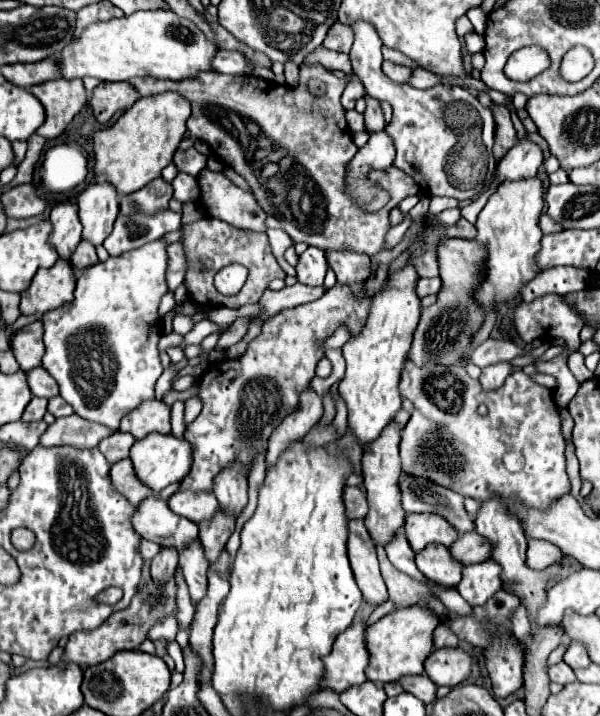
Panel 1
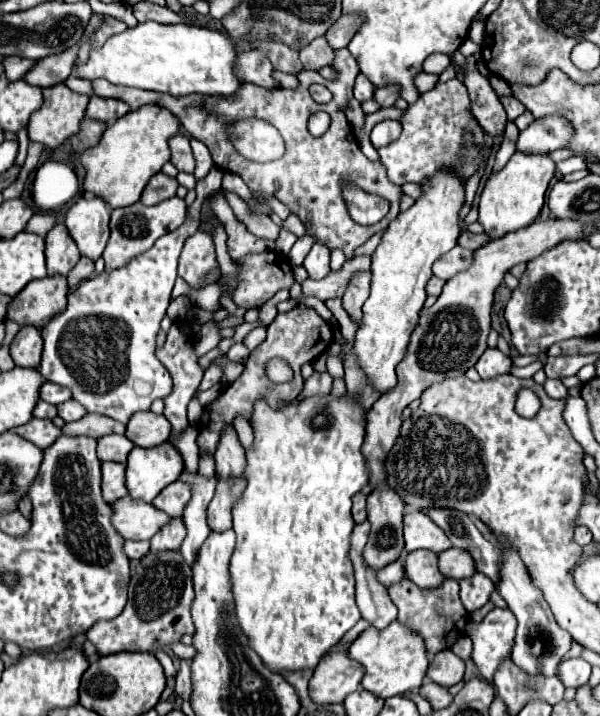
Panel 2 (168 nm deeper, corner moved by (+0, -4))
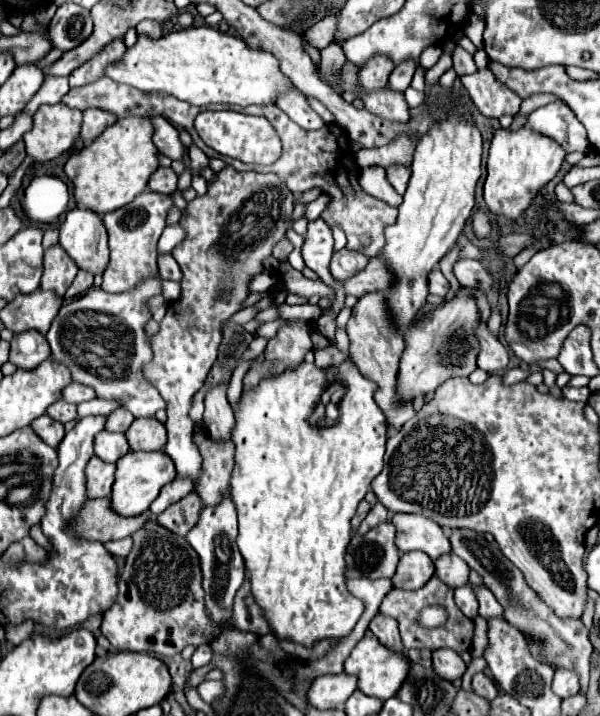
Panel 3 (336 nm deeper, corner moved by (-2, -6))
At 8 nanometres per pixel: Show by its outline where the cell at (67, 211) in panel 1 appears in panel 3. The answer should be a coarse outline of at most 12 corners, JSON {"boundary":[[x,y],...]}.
{"boundary":[[59,244],[45,250],[41,288],[63,296],[79,268]]}

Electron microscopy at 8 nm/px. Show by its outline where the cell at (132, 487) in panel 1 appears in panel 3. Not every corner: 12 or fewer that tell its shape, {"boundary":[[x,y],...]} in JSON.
{"boundary":[[93,456],[87,466],[89,498],[109,498],[115,464]]}

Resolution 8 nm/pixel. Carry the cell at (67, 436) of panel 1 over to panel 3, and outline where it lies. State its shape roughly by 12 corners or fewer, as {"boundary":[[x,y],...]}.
{"boundary":[[117,408],[107,416],[107,432],[127,432],[133,418]]}

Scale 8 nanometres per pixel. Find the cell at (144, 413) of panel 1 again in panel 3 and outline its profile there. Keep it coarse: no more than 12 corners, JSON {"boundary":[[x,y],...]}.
{"boundary":[[137,418],[125,432],[131,450],[163,450],[167,430]]}

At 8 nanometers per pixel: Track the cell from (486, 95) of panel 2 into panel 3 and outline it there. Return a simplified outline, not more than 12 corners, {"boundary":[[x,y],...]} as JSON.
{"boundary":[[457,44],[453,68],[457,74],[477,72],[473,56]]}

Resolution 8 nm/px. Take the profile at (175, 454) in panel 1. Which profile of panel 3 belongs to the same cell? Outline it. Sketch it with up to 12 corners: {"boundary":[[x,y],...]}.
{"boundary":[[169,454],[117,462],[113,510],[137,516],[177,476]]}

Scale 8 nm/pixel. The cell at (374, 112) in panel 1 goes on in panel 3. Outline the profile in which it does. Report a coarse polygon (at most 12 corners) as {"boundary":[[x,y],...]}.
{"boundary":[[413,62],[397,66],[389,76],[389,88],[405,92],[415,70]]}

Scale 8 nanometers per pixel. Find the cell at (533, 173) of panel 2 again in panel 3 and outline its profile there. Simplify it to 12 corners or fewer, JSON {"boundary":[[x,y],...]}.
{"boundary":[[527,126],[491,140],[487,212],[517,220],[565,154]]}

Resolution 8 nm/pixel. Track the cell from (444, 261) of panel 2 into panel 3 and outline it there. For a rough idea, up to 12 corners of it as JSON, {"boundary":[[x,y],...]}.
{"boundary":[[457,260],[453,274],[461,286],[487,292],[493,282],[481,262]]}

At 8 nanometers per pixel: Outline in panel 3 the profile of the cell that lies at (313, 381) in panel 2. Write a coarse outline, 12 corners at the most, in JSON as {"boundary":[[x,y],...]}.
{"boundary":[[331,342],[323,350],[315,350],[317,368],[341,366],[345,356]]}

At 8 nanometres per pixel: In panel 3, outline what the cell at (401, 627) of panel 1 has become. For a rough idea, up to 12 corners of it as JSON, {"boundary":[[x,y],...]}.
{"boundary":[[367,630],[345,660],[359,690],[393,698],[411,660]]}

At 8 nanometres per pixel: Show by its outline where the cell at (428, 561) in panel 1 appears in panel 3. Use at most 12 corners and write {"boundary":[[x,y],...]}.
{"boundary":[[423,552],[401,554],[393,586],[417,590],[435,574]]}

